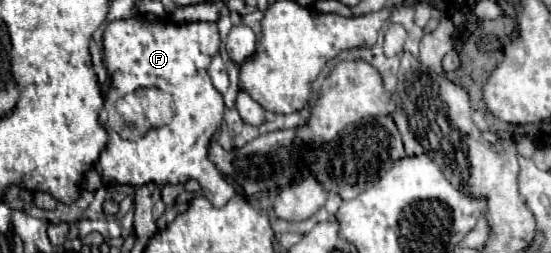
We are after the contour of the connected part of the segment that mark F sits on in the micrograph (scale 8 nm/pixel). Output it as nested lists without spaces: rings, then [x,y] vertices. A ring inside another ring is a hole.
[[[132,16],[106,26],[104,62],[112,78],[112,86],[120,92],[120,96],[146,86],[168,90],[176,104],[176,114],[168,126],[168,132],[160,132],[158,136],[124,140],[110,132],[108,146],[94,166],[104,186],[142,186],[148,182],[164,186],[184,184],[186,180],[194,178],[200,182],[204,196],[218,208],[236,194],[232,182],[228,182],[226,176],[220,174],[218,168],[208,160],[210,138],[218,130],[224,116],[222,94],[212,86],[208,76],[208,64],[216,54],[220,54],[216,22],[172,24],[150,22],[146,18]]]

